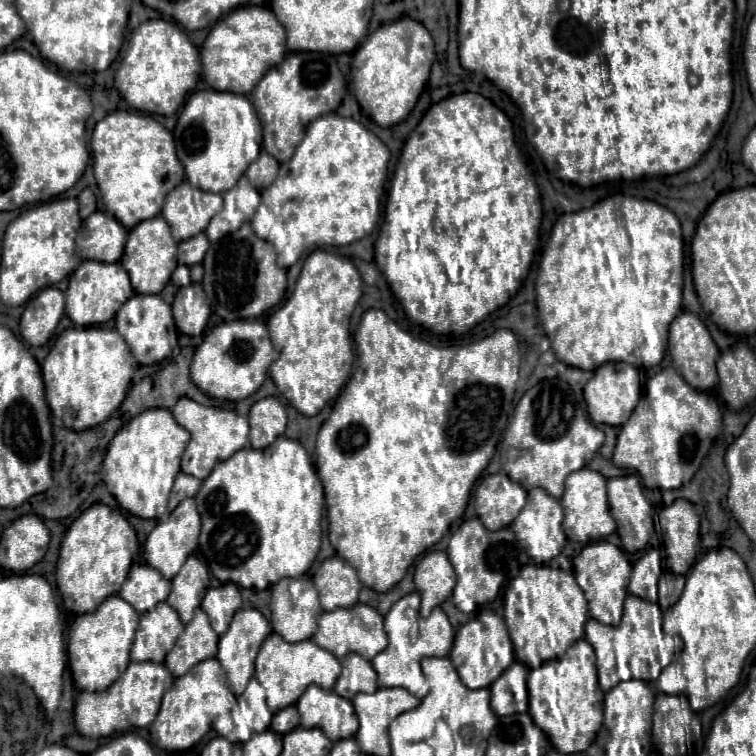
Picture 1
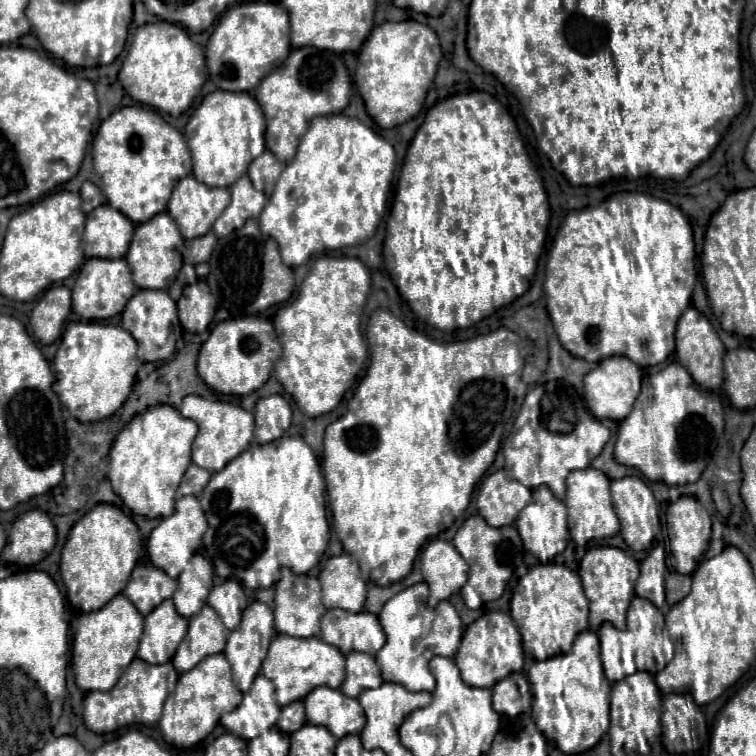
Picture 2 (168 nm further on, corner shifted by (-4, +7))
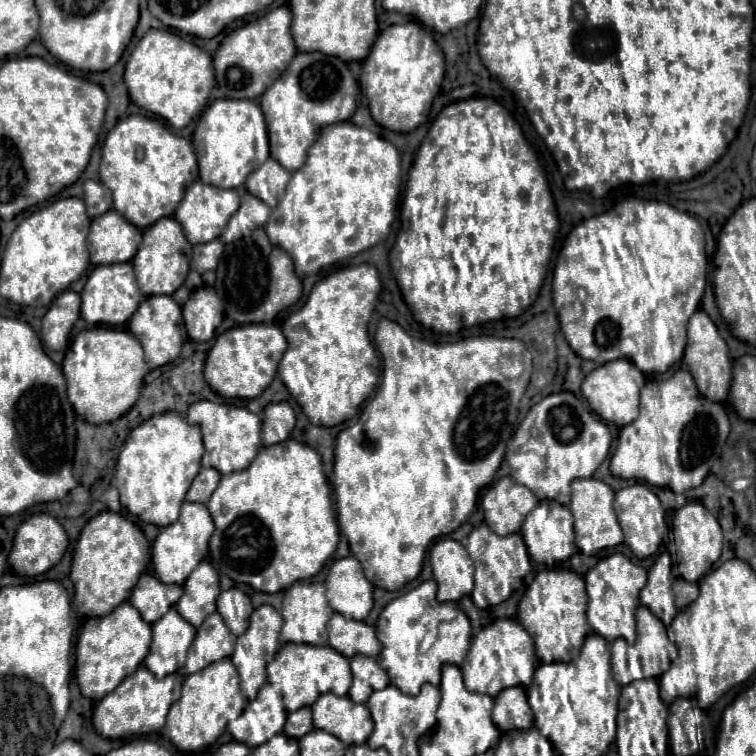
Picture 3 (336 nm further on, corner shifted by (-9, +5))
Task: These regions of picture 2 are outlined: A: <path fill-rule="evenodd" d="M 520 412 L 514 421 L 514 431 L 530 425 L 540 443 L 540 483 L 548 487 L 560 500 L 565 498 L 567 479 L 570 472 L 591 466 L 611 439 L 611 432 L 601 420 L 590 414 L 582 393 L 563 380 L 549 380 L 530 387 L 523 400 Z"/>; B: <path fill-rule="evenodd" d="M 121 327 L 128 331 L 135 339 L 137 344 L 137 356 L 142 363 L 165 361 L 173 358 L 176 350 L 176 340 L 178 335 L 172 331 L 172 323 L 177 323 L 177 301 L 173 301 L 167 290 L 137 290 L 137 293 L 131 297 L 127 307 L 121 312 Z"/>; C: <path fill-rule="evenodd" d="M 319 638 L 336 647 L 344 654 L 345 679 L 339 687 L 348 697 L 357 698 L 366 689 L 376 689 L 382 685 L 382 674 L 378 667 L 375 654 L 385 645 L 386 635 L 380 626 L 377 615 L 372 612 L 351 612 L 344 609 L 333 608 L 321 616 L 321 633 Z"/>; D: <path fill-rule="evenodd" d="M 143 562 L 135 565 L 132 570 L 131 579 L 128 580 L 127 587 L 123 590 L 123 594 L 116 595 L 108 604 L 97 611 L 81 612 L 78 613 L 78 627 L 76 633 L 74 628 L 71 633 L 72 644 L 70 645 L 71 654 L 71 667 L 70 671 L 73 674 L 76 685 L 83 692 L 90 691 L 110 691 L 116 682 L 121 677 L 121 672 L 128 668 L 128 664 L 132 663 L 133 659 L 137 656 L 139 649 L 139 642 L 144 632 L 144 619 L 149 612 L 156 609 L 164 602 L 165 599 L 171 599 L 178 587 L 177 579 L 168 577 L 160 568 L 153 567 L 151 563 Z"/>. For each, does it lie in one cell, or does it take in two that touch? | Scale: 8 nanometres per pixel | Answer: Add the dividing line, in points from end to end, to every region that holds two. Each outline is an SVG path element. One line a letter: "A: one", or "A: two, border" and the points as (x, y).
A: one
B: one
C: two, border (344, 655), (353, 650), (369, 652), (374, 655)
D: two, border (122, 594), (133, 605), (144, 616)

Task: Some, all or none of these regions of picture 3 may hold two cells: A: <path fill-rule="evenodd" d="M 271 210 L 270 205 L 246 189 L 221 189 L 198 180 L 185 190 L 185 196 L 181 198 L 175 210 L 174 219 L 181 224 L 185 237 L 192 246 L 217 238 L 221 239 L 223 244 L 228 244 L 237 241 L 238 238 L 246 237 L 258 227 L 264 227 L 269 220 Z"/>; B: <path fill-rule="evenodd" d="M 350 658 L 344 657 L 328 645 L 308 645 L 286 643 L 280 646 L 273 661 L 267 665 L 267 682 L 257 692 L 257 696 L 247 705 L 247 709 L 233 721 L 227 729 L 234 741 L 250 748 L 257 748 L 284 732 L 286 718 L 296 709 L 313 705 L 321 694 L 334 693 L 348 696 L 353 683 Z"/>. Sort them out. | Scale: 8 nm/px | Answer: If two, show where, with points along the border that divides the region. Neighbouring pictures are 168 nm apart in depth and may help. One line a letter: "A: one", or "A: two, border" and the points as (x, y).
A: two, border (241, 190), (239, 204), (225, 223), (219, 237)
B: two, border (267, 682), (272, 684), (281, 693), (282, 703), (286, 709), (287, 716)

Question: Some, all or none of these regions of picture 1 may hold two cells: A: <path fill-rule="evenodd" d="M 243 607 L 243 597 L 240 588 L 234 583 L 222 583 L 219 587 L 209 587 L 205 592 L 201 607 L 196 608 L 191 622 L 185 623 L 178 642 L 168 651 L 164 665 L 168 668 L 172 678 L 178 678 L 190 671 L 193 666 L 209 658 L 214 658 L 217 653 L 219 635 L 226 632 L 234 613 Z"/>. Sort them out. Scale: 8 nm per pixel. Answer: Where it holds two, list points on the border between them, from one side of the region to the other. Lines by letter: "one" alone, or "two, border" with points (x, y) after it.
A: two, border (201, 607), (209, 620), (211, 628), (218, 635)

